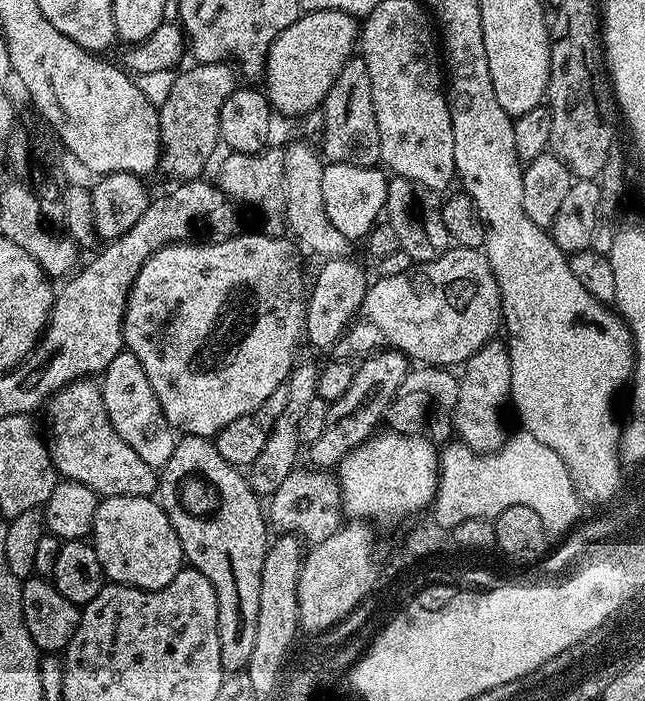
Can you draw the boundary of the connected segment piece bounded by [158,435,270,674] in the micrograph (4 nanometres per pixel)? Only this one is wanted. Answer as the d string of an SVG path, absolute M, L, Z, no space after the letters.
M185 435L183 438L177 439L174 454L170 454L170 462L166 462L163 468L158 472L158 503L164 509L164 513L170 518L170 522L174 526L174 534L178 534L178 542L184 551L185 561L191 567L198 569L202 574L206 574L206 578L210 578L210 586L214 586L214 594L218 598L218 642L220 643L220 667L225 673L243 672L248 667L250 656L254 649L255 634L257 633L258 623L258 600L259 600L259 580L262 574L263 560L267 556L270 545L269 521L266 519L265 509L260 509L262 504L261 497L256 495L252 489L249 477L245 475L239 468L235 468L230 462L226 462L226 458L222 458L222 454L218 454L215 443L211 439L202 436Z

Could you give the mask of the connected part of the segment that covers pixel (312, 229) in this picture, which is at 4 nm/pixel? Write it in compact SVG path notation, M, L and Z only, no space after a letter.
M299 142L283 149L284 153L284 189L286 206L284 222L291 239L305 253L313 252L319 258L344 258L349 255L350 242L326 218L326 205L322 203L322 170L325 161L321 153L316 152L311 143Z

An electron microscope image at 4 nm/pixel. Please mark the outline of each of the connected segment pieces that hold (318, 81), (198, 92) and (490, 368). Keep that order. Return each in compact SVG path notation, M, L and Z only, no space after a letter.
M342 10L304 12L294 26L286 26L270 46L263 74L263 79L268 80L266 95L273 109L279 115L281 112L303 118L310 110L320 108L330 86L334 86L334 78L342 74L342 66L357 51L360 29L357 17Z
M193 63L184 73L177 75L170 95L162 102L160 113L160 168L173 176L173 181L195 180L205 175L204 167L216 152L220 138L220 111L222 102L238 86L238 72L231 63Z
M500 338L488 340L469 360L464 361L462 371L464 373L459 373L458 376L456 403L450 416L451 427L457 433L460 431L459 439L477 454L491 454L503 446L506 439L500 411L503 410L504 404L506 408L512 395L507 343Z

